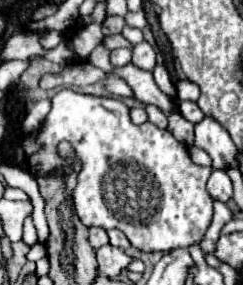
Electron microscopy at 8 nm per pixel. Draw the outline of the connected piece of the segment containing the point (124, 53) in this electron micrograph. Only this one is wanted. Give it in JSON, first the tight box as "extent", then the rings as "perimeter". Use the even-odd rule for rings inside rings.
{"extent":[110,48,132,66],"perimeter":[[[116,48],[110,54],[112,66],[126,66],[126,64],[130,64],[130,60],[132,60],[132,50],[130,48]]]}

